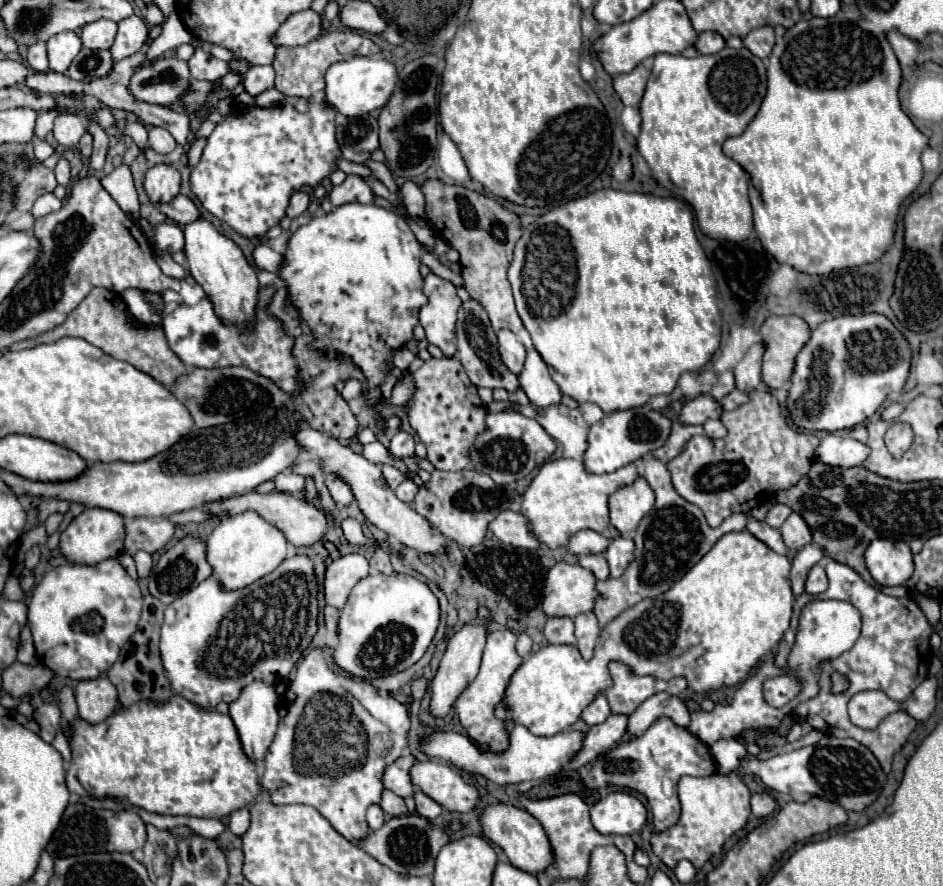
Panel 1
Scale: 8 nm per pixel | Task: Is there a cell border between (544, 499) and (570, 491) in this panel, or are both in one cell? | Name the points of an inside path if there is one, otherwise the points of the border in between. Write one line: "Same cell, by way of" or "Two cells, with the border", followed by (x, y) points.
Same cell, by way of (557, 496)

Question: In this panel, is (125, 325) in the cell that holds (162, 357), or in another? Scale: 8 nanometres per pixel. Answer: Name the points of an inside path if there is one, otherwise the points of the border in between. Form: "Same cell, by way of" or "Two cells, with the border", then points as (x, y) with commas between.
Same cell, by way of (144, 339)

